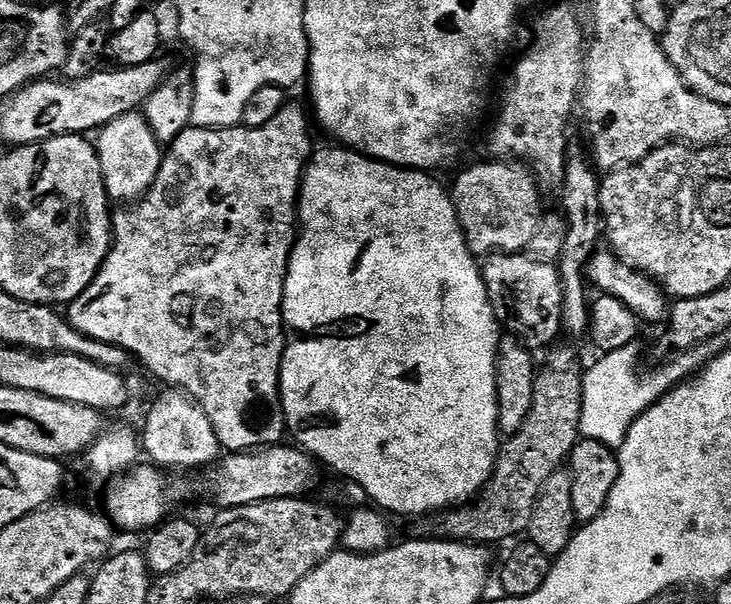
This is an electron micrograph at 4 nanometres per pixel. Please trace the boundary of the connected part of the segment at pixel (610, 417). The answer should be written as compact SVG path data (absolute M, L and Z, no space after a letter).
M637 343L601 355L600 360L584 375L581 435L587 440L602 442L608 448L618 450L624 444L630 426L643 412L653 408L663 396L687 381L697 370L703 369L714 355L712 347L711 343L697 344L695 348L677 355L680 356L677 360L645 376L640 369L640 346Z

